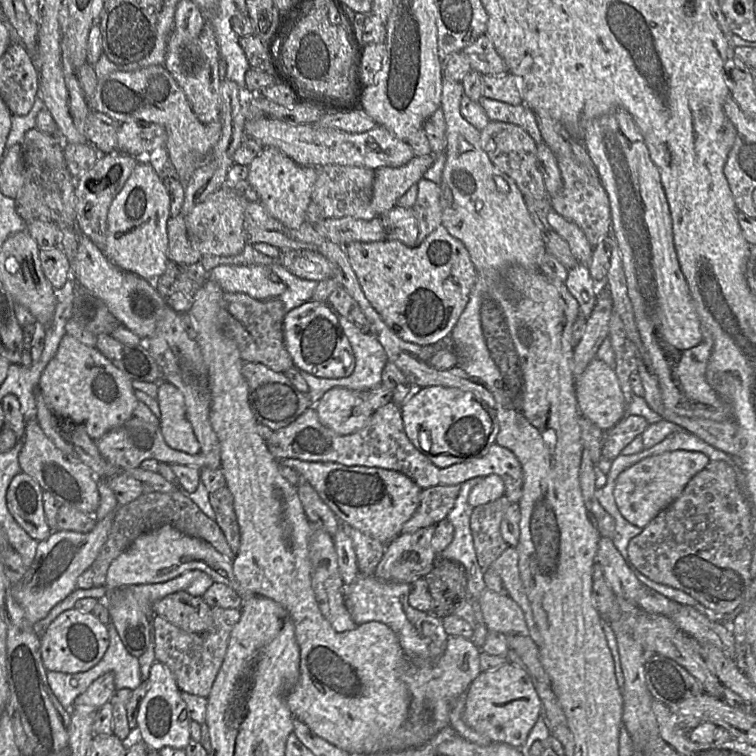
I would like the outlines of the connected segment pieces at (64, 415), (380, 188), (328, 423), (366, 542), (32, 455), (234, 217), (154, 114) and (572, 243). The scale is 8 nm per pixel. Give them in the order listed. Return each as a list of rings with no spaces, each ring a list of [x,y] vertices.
[[[65,334],[55,356],[43,370],[36,390],[40,391],[46,406],[60,421],[69,422],[72,427],[84,426],[86,434],[98,440],[134,416],[139,400],[131,381],[96,348]]]
[[[433,155],[414,157],[400,167],[380,167],[375,171],[371,204],[378,216],[385,215],[397,200],[423,178],[435,161]]]
[[[334,387],[311,407],[319,421],[338,435],[349,435],[361,429],[374,412],[364,401],[364,391]]]
[[[339,521],[339,527],[342,528],[352,540],[357,557],[359,575],[373,575],[376,566],[383,557],[386,545],[363,534],[349,524]]]
[[[26,418],[18,462],[21,472],[32,477],[44,492],[50,493],[62,504],[94,516],[100,502],[96,475],[86,464],[57,448],[43,432],[36,419]]]
[[[229,185],[209,195],[205,201],[193,207],[185,217],[191,245],[202,256],[234,256],[241,254],[248,241],[243,229],[247,199]]]
[[[149,65],[133,71],[118,70],[98,78],[88,105],[91,110],[106,114],[119,123],[146,121],[164,126],[167,131],[165,148],[183,183],[191,178],[222,134],[220,121],[204,124],[198,119],[184,91],[162,65]]]
[[[554,209],[549,211],[547,221],[552,229],[567,241],[579,264],[587,265],[592,257],[593,247],[583,230]]]

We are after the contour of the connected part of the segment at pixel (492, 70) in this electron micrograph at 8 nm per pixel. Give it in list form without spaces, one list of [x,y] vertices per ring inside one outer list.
[[[486,34],[465,47],[461,53],[469,61],[472,70],[482,75],[492,76],[509,73],[504,59],[498,54],[491,39]]]

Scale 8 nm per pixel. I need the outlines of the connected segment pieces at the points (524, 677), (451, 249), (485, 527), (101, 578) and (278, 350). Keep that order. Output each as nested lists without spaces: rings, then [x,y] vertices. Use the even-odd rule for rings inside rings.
[[[510,662],[482,671],[464,693],[462,719],[491,743],[505,743],[520,748],[535,723],[541,718],[542,704],[529,674]]]
[[[438,226],[423,242],[408,247],[397,240],[352,242],[343,249],[365,297],[386,325],[401,339],[418,345],[440,345],[450,335],[469,300],[477,271],[464,244]]]
[[[502,496],[494,501],[473,508],[470,528],[477,561],[487,569],[507,548],[500,532],[500,524],[510,501]]]
[[[181,488],[168,493],[153,491],[141,494],[135,500],[118,506],[114,512],[112,526],[90,569],[95,587],[106,587],[107,571],[111,563],[120,556],[142,534],[170,525],[180,532],[209,543],[215,550],[232,561],[236,555],[229,546],[222,530],[215,520],[206,516]]]
[[[224,292],[219,324],[222,332],[237,344],[243,362],[260,363],[274,372],[286,373],[292,367],[292,360],[284,343],[284,316],[285,309],[279,298],[257,300],[245,293]]]

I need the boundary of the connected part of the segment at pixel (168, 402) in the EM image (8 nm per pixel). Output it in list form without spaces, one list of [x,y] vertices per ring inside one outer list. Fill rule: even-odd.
[[[158,383],[156,400],[160,407],[160,430],[168,446],[172,449],[194,455],[200,446],[186,417],[185,400],[182,393],[171,383]]]

